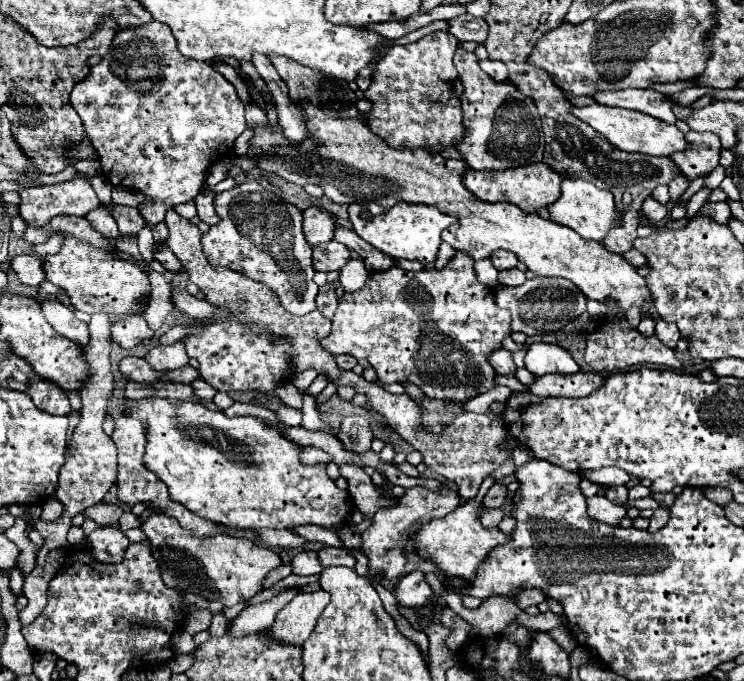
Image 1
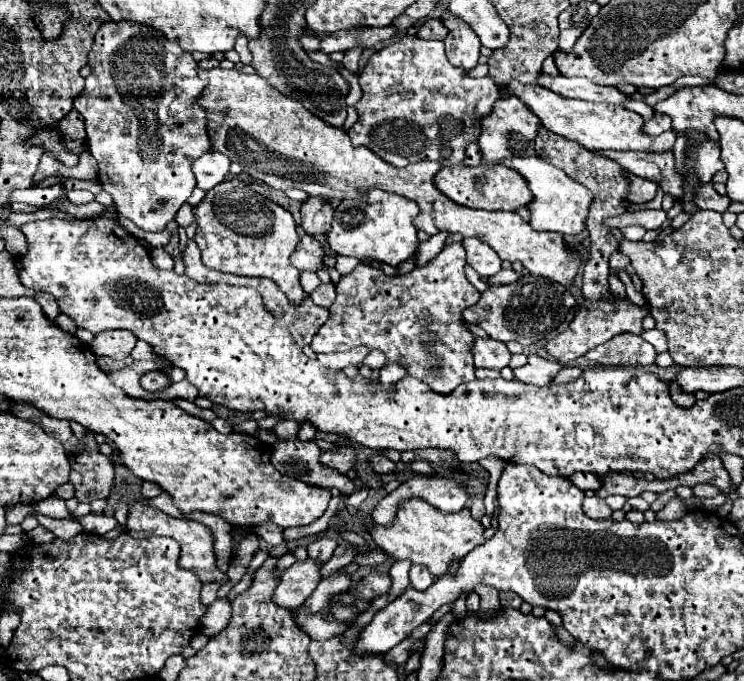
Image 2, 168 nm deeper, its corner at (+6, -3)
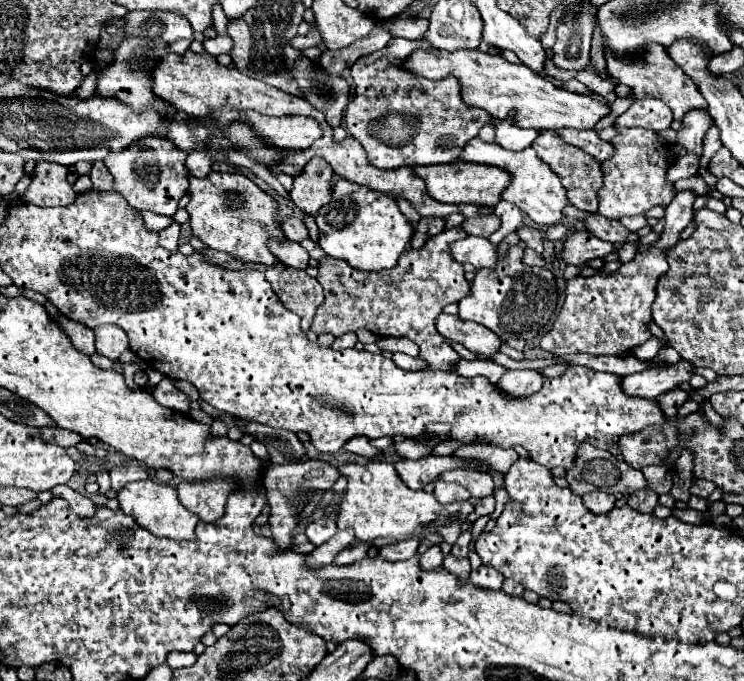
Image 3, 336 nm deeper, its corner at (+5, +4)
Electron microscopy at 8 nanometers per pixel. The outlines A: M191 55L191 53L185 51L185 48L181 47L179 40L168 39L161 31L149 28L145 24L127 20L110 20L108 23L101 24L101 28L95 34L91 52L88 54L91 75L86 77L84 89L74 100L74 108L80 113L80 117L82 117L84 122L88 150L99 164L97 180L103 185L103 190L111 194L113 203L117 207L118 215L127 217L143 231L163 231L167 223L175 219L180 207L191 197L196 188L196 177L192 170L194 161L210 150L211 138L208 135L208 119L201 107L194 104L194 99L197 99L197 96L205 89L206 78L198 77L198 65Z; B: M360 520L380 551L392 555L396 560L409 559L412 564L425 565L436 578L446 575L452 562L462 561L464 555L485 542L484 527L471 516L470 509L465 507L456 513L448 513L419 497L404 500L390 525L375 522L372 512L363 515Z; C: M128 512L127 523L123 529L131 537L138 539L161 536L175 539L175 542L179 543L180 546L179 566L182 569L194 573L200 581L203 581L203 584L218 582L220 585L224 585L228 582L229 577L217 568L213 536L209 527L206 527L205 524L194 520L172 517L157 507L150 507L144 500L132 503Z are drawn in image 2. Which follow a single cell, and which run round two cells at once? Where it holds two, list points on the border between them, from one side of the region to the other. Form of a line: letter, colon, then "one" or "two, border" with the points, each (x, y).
A: one
B: one
C: one

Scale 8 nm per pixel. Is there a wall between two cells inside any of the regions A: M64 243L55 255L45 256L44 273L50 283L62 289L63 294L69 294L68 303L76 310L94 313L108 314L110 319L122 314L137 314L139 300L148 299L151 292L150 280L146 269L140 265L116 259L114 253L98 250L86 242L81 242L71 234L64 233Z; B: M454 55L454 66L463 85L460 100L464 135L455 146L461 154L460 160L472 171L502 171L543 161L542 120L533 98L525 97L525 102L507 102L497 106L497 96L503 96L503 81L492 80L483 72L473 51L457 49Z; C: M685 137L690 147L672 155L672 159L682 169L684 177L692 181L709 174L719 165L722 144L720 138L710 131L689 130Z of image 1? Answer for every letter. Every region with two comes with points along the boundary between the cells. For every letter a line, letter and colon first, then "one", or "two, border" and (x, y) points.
A: one
B: one
C: one

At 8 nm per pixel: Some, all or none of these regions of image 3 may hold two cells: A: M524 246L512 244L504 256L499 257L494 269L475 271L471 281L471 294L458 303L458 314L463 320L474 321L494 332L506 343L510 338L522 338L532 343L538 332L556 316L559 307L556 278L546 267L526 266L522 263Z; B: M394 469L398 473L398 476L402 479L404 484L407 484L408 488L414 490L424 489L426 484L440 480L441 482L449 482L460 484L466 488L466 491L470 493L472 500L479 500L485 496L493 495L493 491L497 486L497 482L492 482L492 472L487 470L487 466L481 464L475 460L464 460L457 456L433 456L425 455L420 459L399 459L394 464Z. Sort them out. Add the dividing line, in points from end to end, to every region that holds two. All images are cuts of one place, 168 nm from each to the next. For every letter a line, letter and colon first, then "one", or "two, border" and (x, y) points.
A: one
B: two, border (486, 469), (478, 470), (469, 467), (456, 467), (443, 471), (437, 479)

